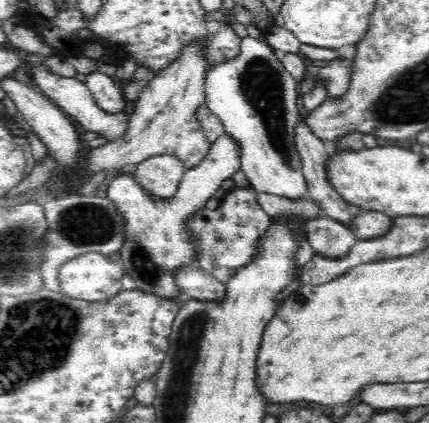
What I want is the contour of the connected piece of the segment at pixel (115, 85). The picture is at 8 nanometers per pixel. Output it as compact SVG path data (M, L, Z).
M96 69L87 75L85 83L101 110L113 114L123 112L129 107L123 94L122 83L115 77L108 76Z

